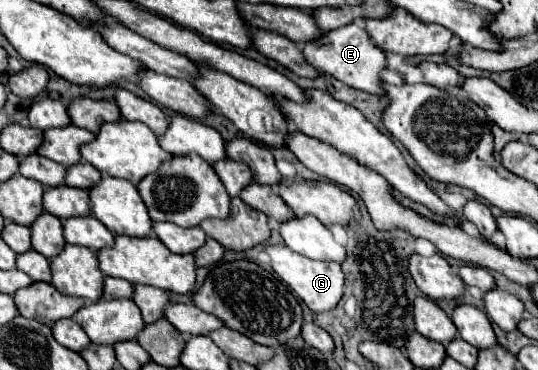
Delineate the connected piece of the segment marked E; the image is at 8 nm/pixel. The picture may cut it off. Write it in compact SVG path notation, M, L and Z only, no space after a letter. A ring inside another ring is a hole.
M355 23L333 29L329 33L325 33L317 41L305 43L303 51L305 51L305 59L313 67L317 67L323 73L329 73L329 75L337 77L345 85L349 85L353 89L373 93L373 95L383 95L385 93L383 91L381 71L387 69L387 57L385 57L385 53L381 49L377 49L377 45L371 45L371 39L369 39L367 31L357 27Z

